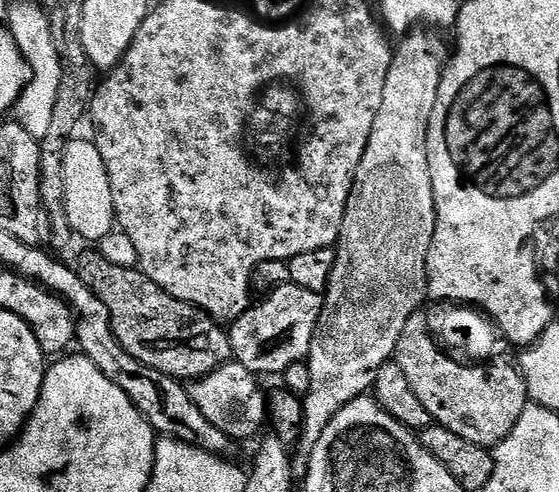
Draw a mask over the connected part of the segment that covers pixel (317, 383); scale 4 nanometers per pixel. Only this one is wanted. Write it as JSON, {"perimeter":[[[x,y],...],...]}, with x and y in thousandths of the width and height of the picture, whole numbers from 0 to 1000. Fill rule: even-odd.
{"perimeter":[[[735,65],[725,71],[714,83],[719,87],[714,93],[710,87],[708,100],[703,104],[698,120],[698,136],[694,138],[694,154],[687,163],[687,195],[680,195],[680,220],[673,220],[673,244],[665,252],[665,268],[658,276],[658,301],[651,301],[651,317],[633,352],[633,372],[626,384],[623,415],[615,431],[615,447],[612,449],[601,506],[597,508],[594,561],[583,579],[583,596],[576,610],[576,632],[569,644],[565,675],[558,683],[558,699],[555,701],[551,742],[555,762],[558,764],[558,780],[551,780],[551,797],[540,809],[537,876],[537,907],[542,907],[542,917],[547,919],[562,913],[564,902],[572,894],[572,886],[580,878],[580,870],[587,866],[594,854],[594,846],[601,846],[601,837],[608,837],[608,829],[615,829],[630,813],[649,807],[667,787],[673,766],[671,756],[689,736],[703,730],[705,709],[716,691],[716,675],[723,675],[723,667],[735,642],[757,628],[755,612],[764,612],[766,606],[766,591],[762,587],[762,530],[766,528],[766,512],[769,510],[773,480],[780,463],[780,423],[776,421],[776,400],[773,398],[773,358],[766,350],[762,278],[766,276],[766,252],[773,236],[773,220],[780,211],[780,187],[787,179],[794,126],[792,120],[784,120],[784,110],[776,104],[775,81],[762,69],[748,67],[755,65]]]}

